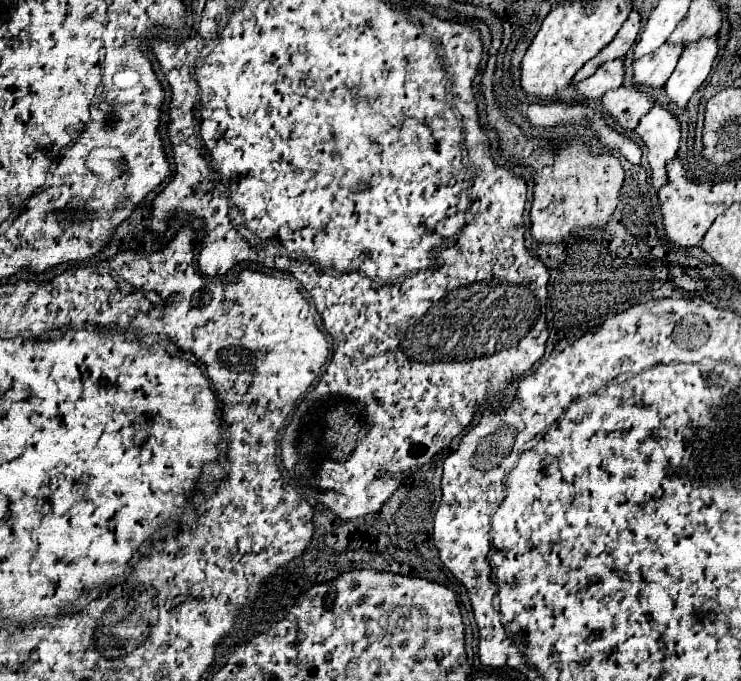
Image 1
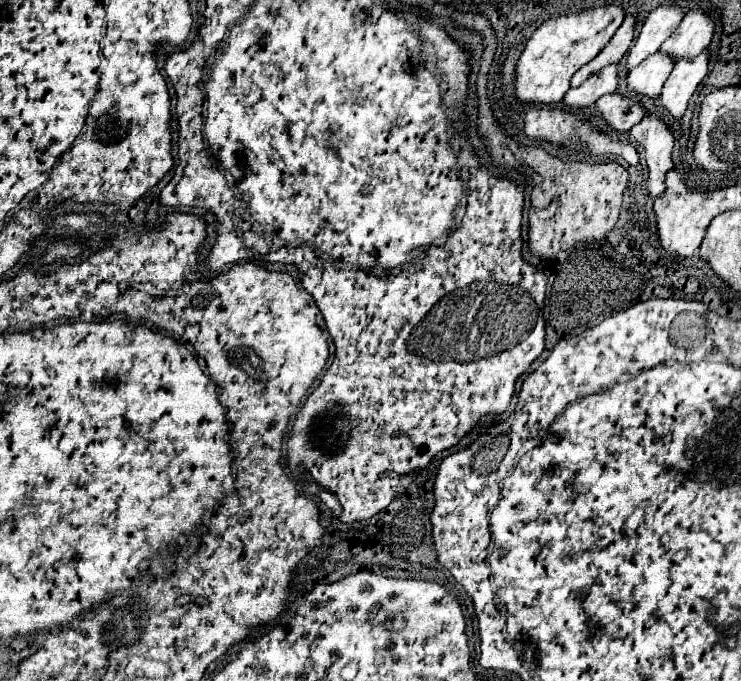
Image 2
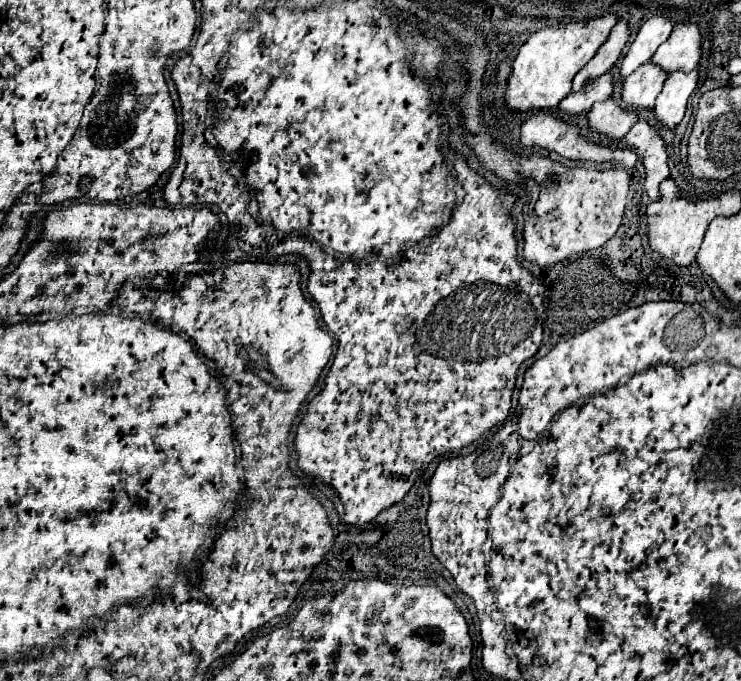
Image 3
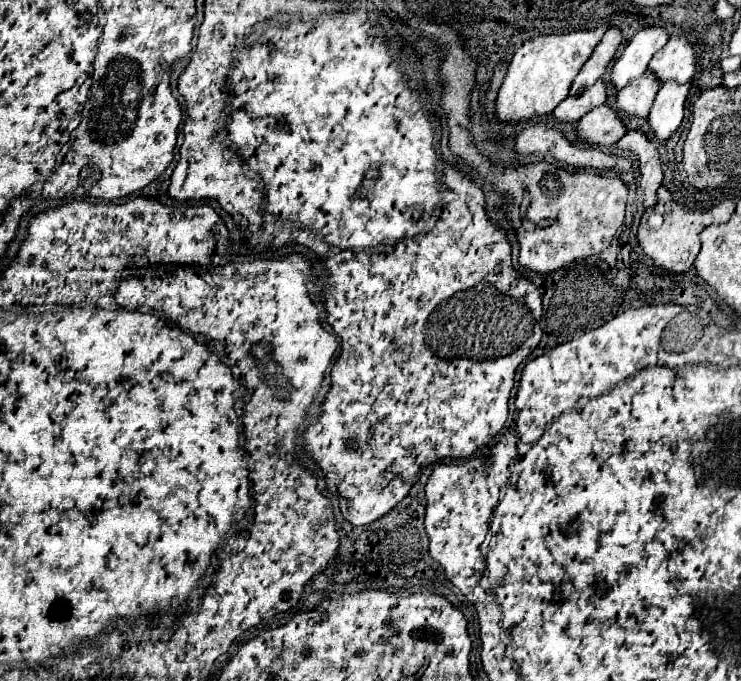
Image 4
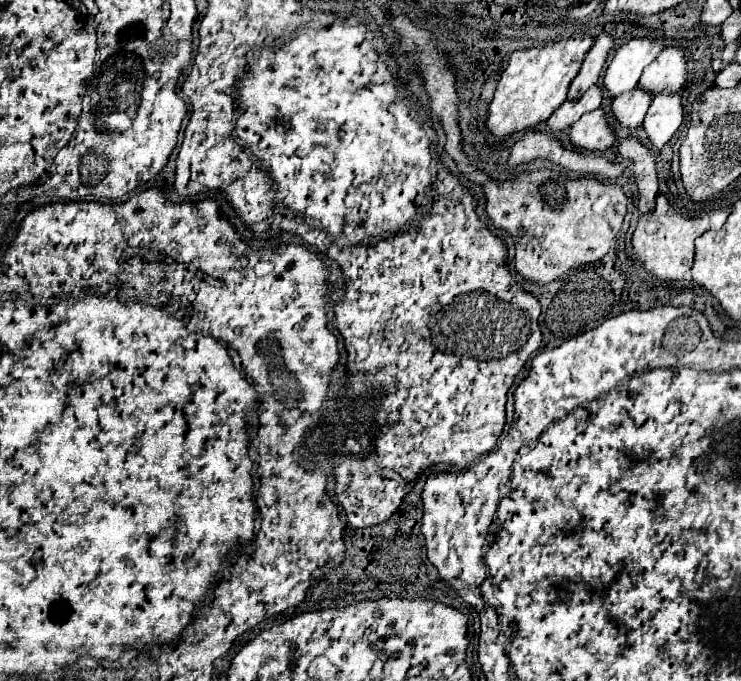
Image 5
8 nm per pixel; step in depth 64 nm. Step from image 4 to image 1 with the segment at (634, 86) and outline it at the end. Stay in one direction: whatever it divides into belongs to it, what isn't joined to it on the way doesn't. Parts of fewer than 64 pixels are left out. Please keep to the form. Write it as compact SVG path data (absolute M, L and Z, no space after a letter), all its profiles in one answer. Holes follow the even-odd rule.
M664 44L650 56L644 56L634 62L634 84L648 86L652 90L664 88L668 76L674 72L682 48L676 44Z

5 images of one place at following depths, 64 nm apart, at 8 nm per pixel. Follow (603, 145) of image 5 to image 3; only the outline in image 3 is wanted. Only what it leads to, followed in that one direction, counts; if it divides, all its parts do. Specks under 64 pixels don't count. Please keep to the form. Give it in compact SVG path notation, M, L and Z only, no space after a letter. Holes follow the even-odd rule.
M612 98L604 102L596 102L588 112L588 128L596 134L602 134L610 140L620 140L626 132L638 122L636 112L628 112L618 106Z

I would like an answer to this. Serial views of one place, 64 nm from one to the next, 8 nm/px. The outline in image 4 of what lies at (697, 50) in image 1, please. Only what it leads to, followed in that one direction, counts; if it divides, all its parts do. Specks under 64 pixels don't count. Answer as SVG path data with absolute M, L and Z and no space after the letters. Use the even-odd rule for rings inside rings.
M668 82L668 84L662 84L662 88L658 90L652 110L648 114L650 132L656 140L664 142L678 130L684 118L684 100L688 96L690 86L692 86L690 82L686 84Z

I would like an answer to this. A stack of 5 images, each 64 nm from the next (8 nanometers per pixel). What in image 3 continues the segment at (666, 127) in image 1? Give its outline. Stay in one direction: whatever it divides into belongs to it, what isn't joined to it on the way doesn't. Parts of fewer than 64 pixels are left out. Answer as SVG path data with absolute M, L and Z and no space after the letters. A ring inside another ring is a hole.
M636 122L632 130L622 138L622 142L626 148L640 152L642 164L646 168L644 188L652 202L658 200L660 198L658 186L668 178L668 166L666 166L668 154L660 134L648 122Z

